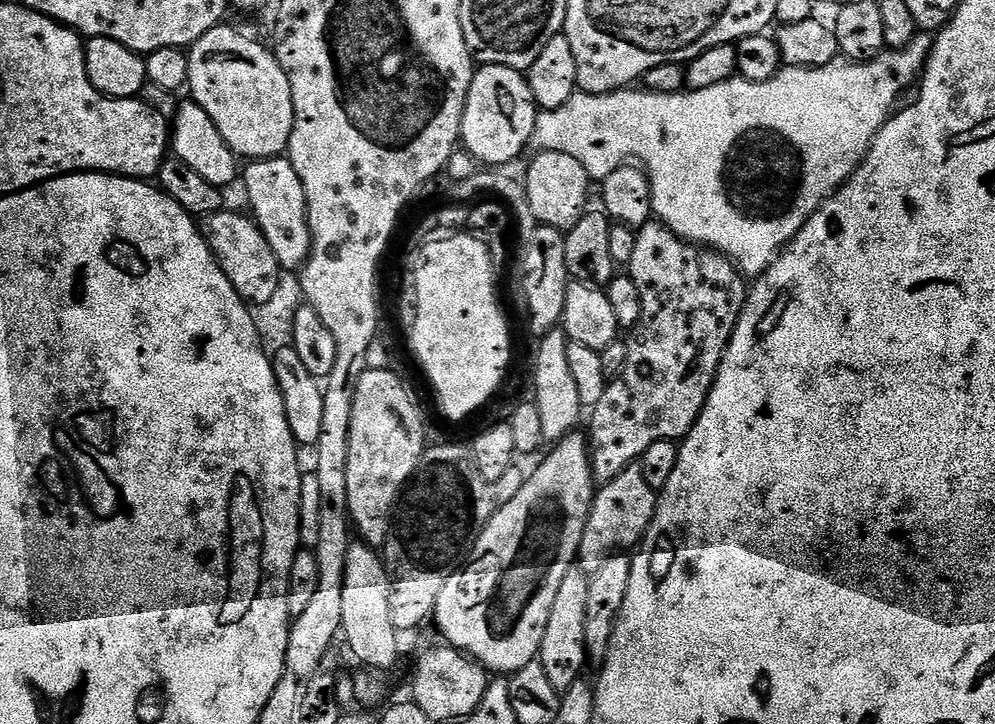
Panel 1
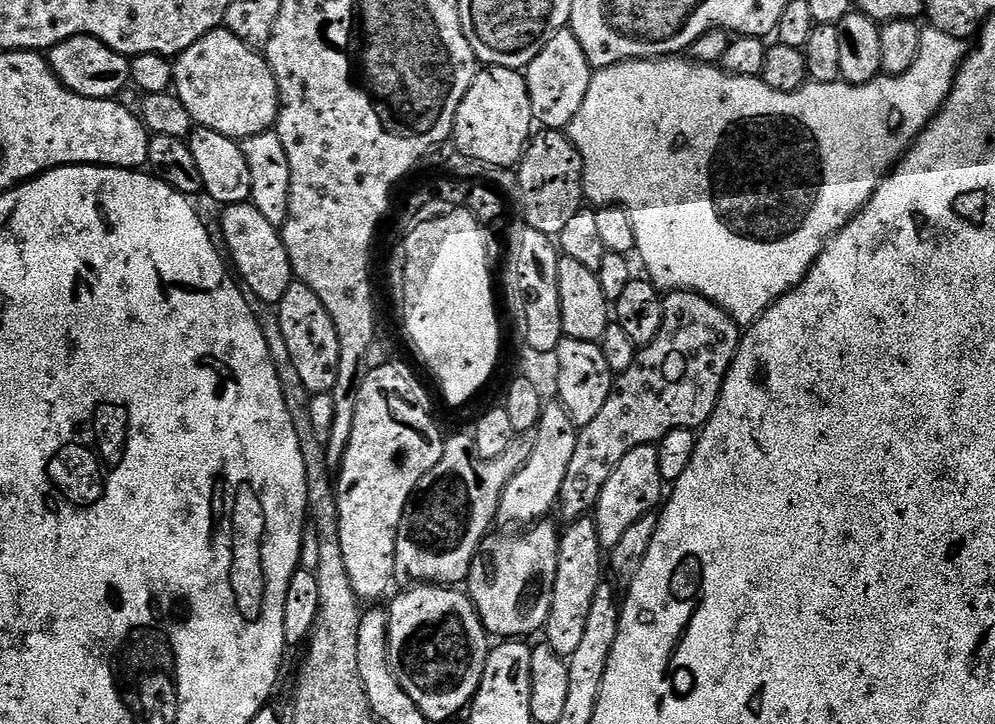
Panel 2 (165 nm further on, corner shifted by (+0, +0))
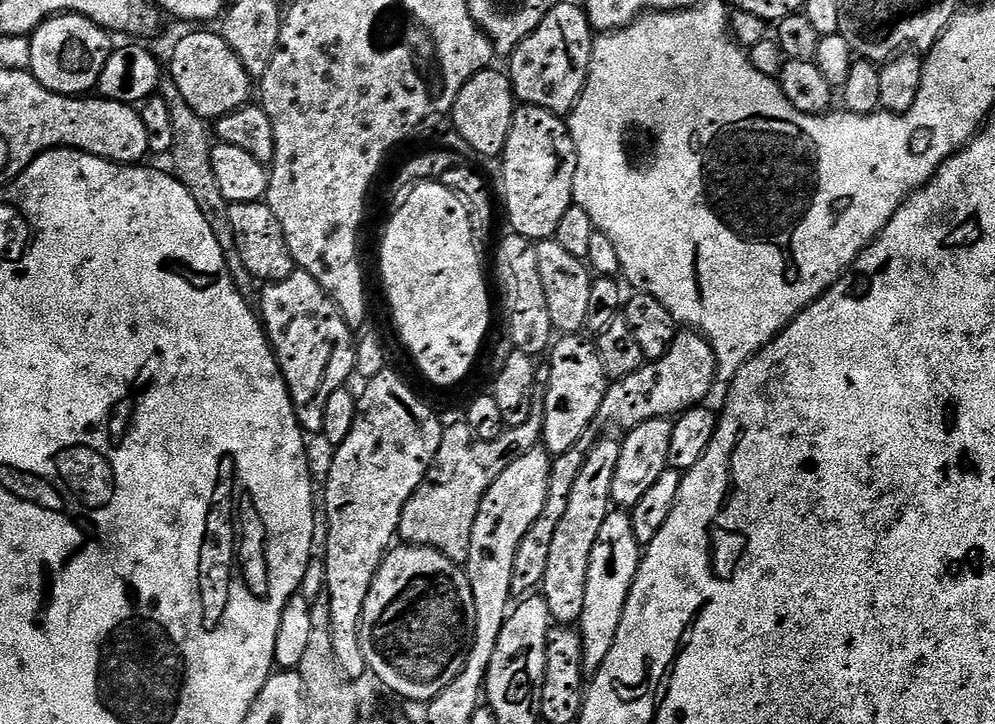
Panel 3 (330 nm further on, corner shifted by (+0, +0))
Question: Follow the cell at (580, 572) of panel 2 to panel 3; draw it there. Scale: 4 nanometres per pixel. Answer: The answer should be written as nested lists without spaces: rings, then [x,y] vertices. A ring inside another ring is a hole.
[[[600,439],[588,451],[582,471],[574,482],[574,490],[570,492],[566,515],[562,517],[562,523],[550,546],[542,595],[546,606],[550,606],[550,614],[556,624],[572,626],[579,621],[582,602],[586,598],[586,573],[590,570],[590,553],[594,550],[594,542],[598,542],[598,530],[602,530],[602,522],[606,522],[613,507],[612,487],[615,471],[618,470],[621,441],[608,439]]]

